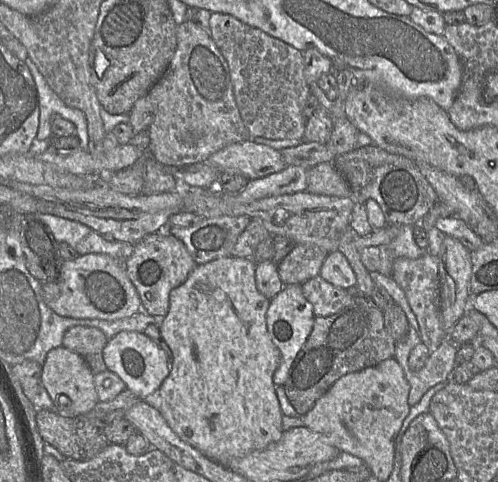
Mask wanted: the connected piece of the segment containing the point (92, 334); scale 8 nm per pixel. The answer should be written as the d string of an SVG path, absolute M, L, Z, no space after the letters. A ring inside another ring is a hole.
M76 325L65 332L62 347L78 353L86 361L93 374L98 374L107 369L102 355L107 341L100 329Z

